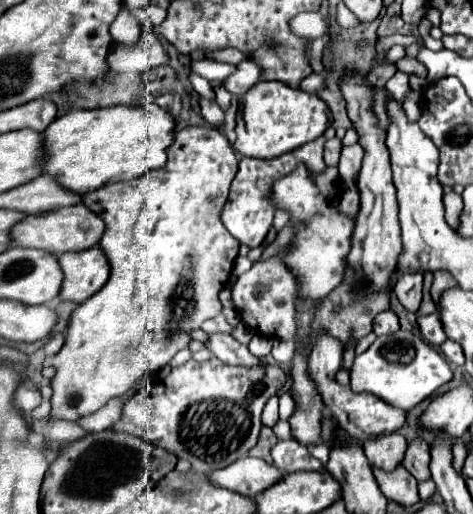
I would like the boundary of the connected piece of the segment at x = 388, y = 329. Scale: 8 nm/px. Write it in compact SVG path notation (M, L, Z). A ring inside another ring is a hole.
M385 310L385 312L379 312L375 318L373 318L373 332L377 336L383 336L383 334L393 334L399 330L399 320L395 316L393 310Z

